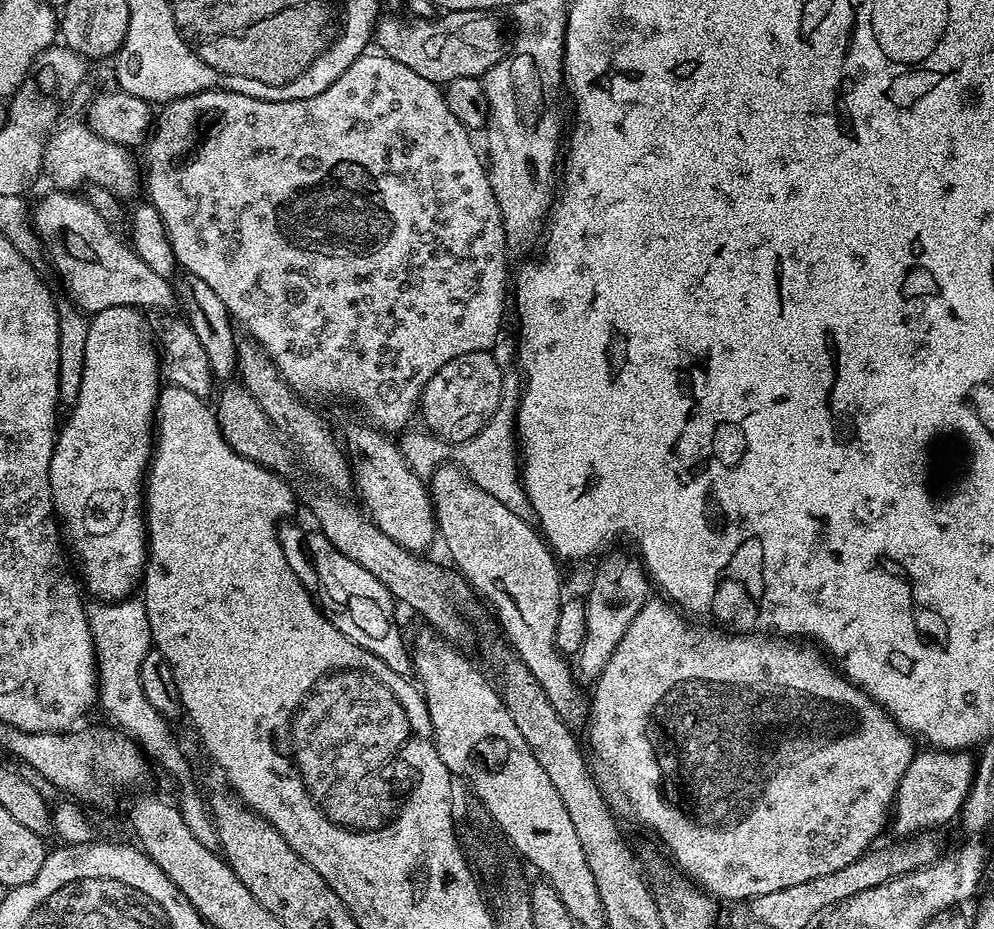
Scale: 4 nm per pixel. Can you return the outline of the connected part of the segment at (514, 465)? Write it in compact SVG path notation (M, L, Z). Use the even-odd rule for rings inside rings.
M510 376L503 377L503 396L496 412L488 423L476 436L461 443L455 450L455 463L463 468L464 472L486 494L494 494L506 510L514 510L514 514L527 517L530 509L528 507L528 495L524 489L522 479L522 468L518 463L518 441L516 439L516 409L520 398L521 389L518 387L518 380Z

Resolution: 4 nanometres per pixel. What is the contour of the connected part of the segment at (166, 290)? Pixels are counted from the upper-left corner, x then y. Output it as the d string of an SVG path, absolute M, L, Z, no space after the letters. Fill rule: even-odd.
M52 190L49 196L35 201L31 223L47 259L52 259L57 274L64 276L67 295L85 313L95 314L126 304L144 310L168 310L170 293L174 291L169 277L154 274L154 270L138 258L131 243L124 241L123 244L112 233L115 232L113 225L107 224L83 195L72 190Z

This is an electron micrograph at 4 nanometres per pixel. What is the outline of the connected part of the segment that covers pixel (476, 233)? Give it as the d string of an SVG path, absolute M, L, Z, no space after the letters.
M365 54L357 58L351 66L322 94L314 94L314 98L302 98L301 100L263 100L262 98L250 98L250 94L238 94L227 92L221 88L211 88L208 92L199 92L193 96L183 96L177 100L171 100L169 104L159 109L154 120L154 131L147 137L148 145L144 148L144 160L142 156L142 184L148 188L147 199L158 210L162 222L166 226L166 234L170 238L170 246L174 250L176 263L189 276L197 276L207 286L214 290L221 298L223 305L231 316L232 320L241 328L244 327L249 337L259 344L260 348L270 359L272 365L282 374L282 378L292 387L292 391L307 402L314 400L336 400L339 396L345 396L356 404L364 407L364 412L369 421L385 434L400 434L409 427L408 424L418 412L420 395L430 378L438 373L454 358L462 354L471 354L474 351L487 352L501 339L500 323L504 320L504 283L509 283L510 268L508 272L508 233L504 230L504 219L498 210L498 202L494 198L494 190L488 181L488 169L485 161L476 153L472 145L473 138L464 124L451 113L447 105L447 98L442 91L441 85L422 78L422 74L414 74L410 66L402 66L402 62L394 62L394 58L383 54Z

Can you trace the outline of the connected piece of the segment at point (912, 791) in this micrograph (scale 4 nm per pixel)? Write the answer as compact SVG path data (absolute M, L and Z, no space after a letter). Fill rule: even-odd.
M924 750L917 751L912 757L910 766L906 766L906 774L902 774L902 782L898 782L896 798L890 809L890 828L897 832L897 837L911 838L917 834L931 833L943 824L948 824L960 815L960 807L972 789L974 756L968 750Z

